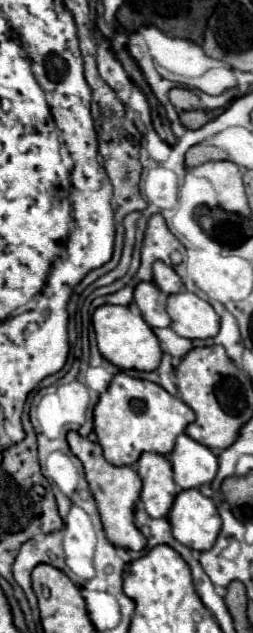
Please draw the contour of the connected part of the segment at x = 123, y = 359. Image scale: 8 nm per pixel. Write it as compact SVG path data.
M104 304L92 314L100 354L120 370L156 370L162 358L160 342L144 318L130 306Z

